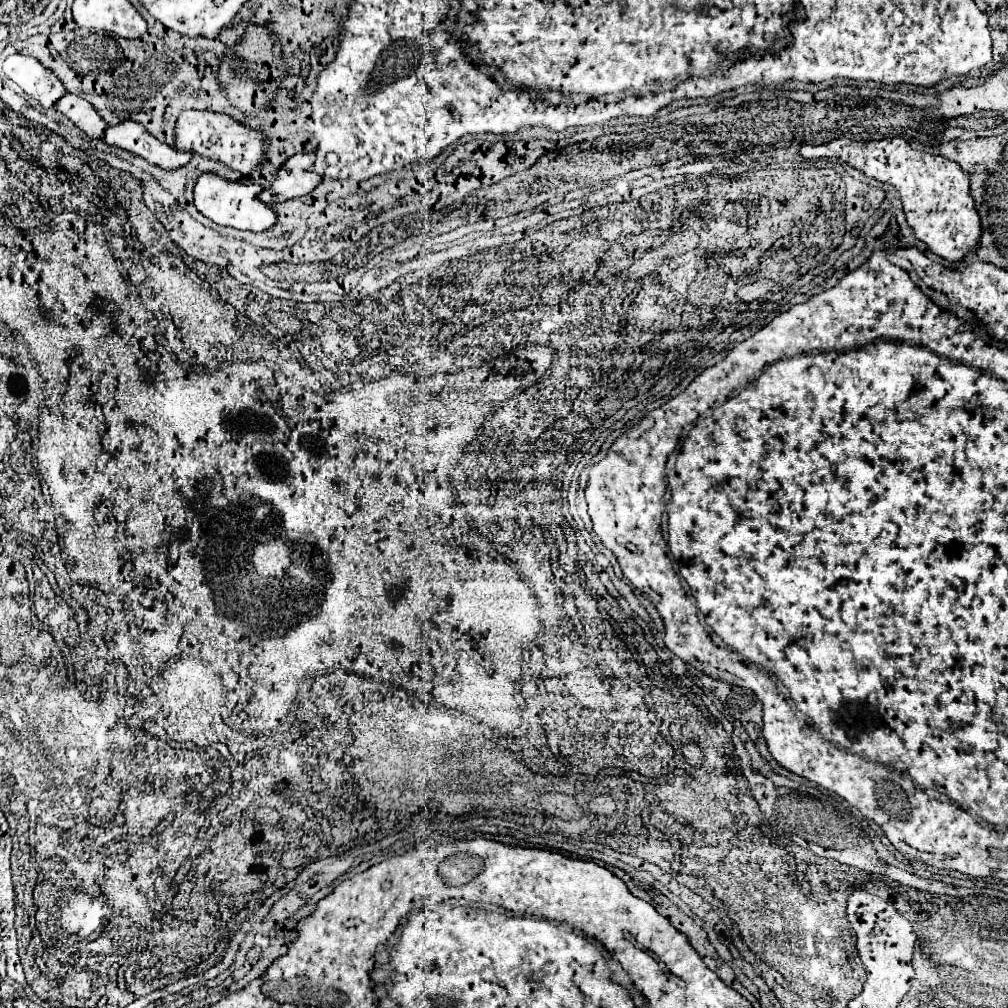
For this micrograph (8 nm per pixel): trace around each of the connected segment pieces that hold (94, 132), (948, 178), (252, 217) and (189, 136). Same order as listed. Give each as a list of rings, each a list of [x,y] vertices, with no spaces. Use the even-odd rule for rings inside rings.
[[[64,94],[60,100],[54,102],[52,108],[56,112],[62,112],[64,116],[68,116],[74,122],[74,126],[84,130],[90,138],[100,138],[100,134],[106,128],[100,114],[96,114],[96,110],[92,110],[92,104],[84,102],[76,94]]]
[[[838,138],[822,146],[802,146],[806,160],[816,158],[836,158],[848,166],[864,172],[868,178],[892,184],[902,200],[906,220],[912,226],[918,240],[922,240],[934,254],[956,262],[966,254],[974,252],[978,238],[982,234],[980,216],[976,214],[968,174],[956,166],[956,162],[944,156],[930,156],[926,152],[916,152],[904,138],[884,138],[856,142],[848,138]]]
[[[202,174],[194,186],[194,206],[200,214],[210,218],[218,226],[230,226],[238,230],[250,230],[250,232],[262,232],[274,226],[276,222],[276,212],[266,206],[256,202],[256,194],[262,190],[262,186],[256,184],[240,184],[240,182],[230,182],[214,174]]]
[[[184,110],[178,120],[176,120],[176,138],[174,138],[174,148],[180,152],[192,152],[194,156],[202,156],[202,158],[210,158],[210,160],[218,160],[224,166],[240,172],[240,174],[248,174],[252,170],[258,168],[258,164],[264,158],[266,152],[266,144],[264,144],[264,136],[258,130],[252,130],[232,118],[228,118],[226,114],[216,114],[216,112],[200,112],[200,110]]]

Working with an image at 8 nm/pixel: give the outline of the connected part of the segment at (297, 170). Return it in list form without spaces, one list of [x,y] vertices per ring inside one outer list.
[[[314,152],[290,156],[278,168],[274,182],[258,194],[258,200],[260,202],[286,202],[290,198],[304,196],[312,188],[316,188],[322,182],[322,178],[316,178],[316,174],[308,174],[306,170],[312,164],[312,158],[314,158]]]

